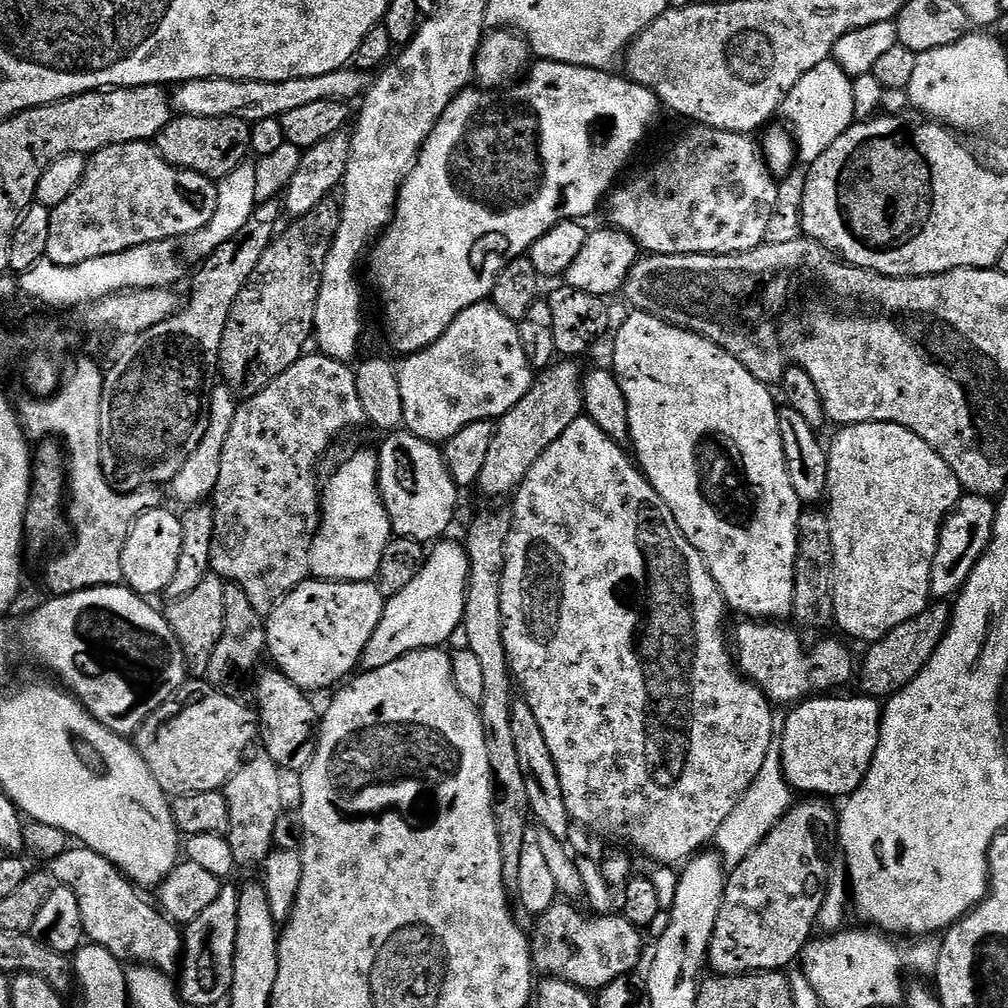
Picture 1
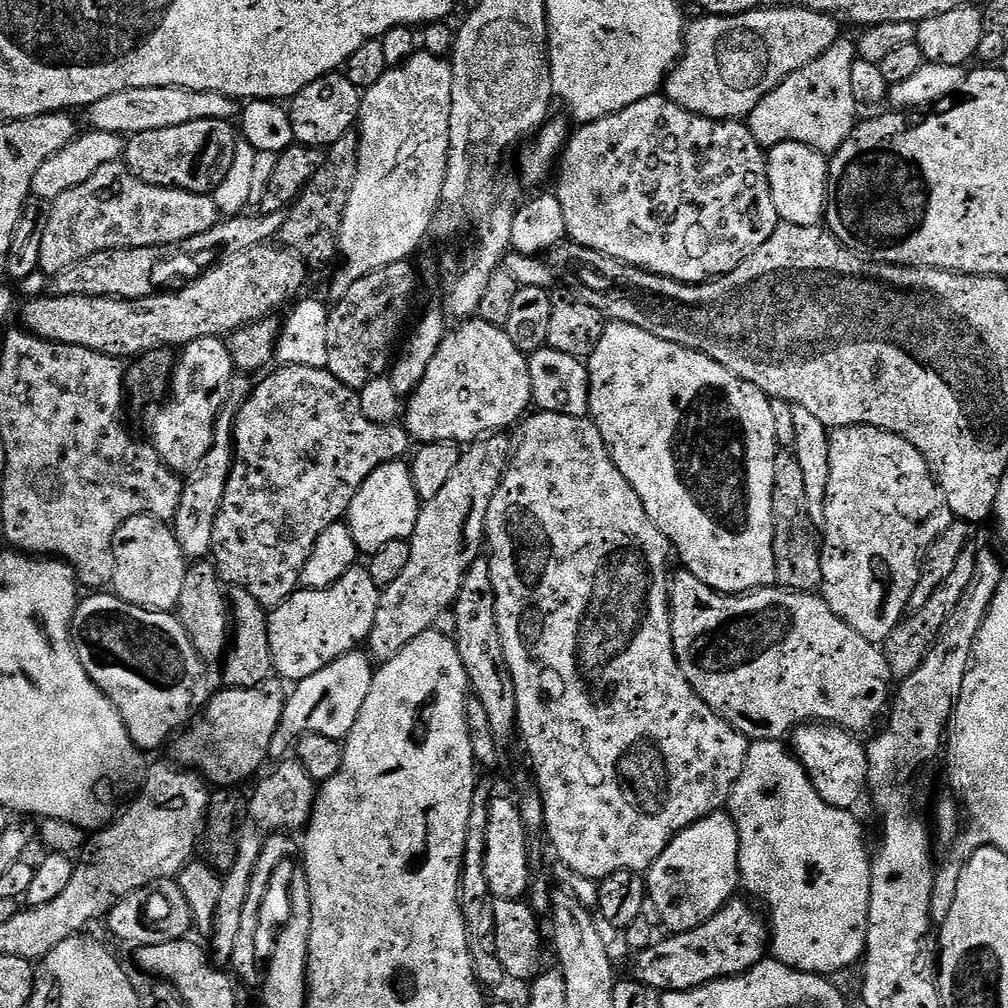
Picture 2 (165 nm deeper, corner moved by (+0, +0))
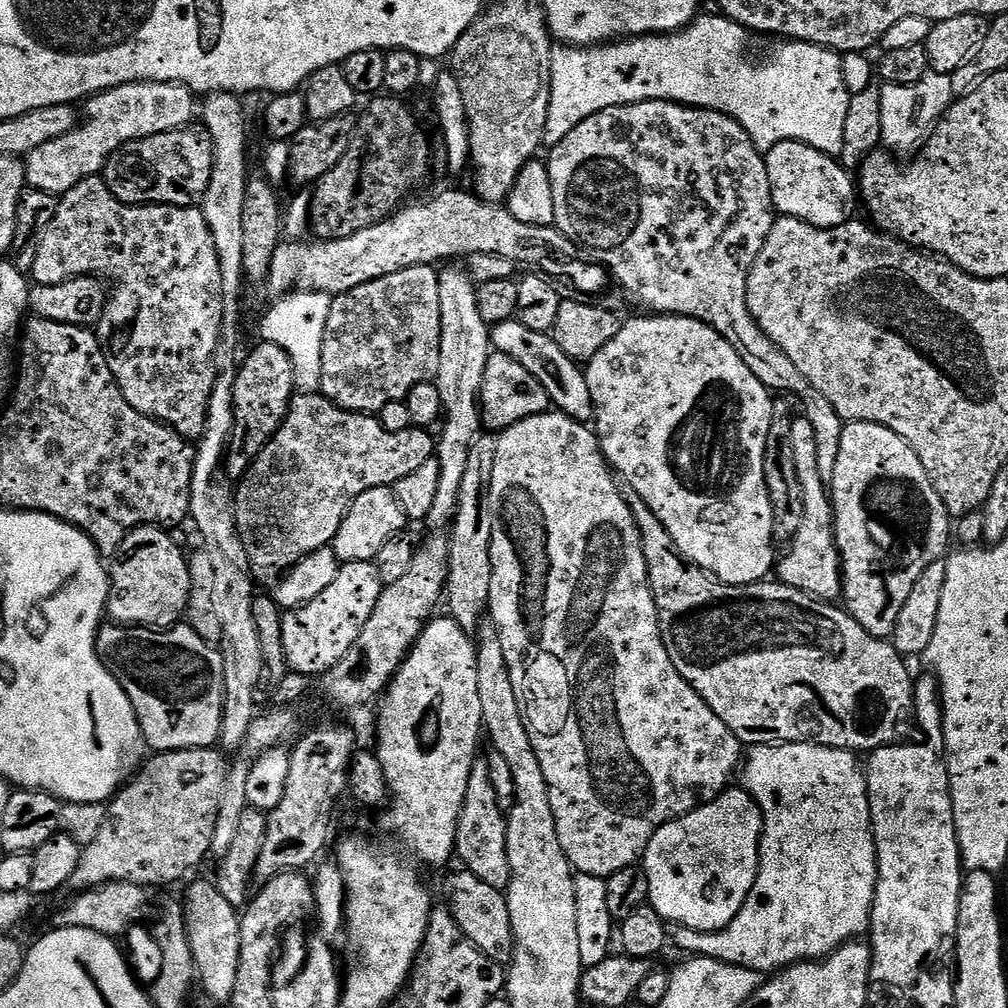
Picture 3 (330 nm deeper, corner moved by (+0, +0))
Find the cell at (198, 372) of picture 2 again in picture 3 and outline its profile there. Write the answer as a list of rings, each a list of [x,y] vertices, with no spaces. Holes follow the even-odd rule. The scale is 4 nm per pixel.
[[[100,176],[86,178],[82,182],[78,182],[78,186],[74,186],[74,190],[65,192],[63,196],[59,197],[54,218],[40,236],[38,254],[34,254],[34,266],[30,273],[31,279],[37,285],[61,283],[63,280],[74,279],[76,276],[97,276],[105,281],[113,280],[116,283],[116,289],[111,289],[104,312],[94,328],[104,351],[106,362],[110,366],[126,402],[130,402],[130,406],[134,406],[134,410],[155,420],[160,420],[186,437],[203,431],[205,405],[208,404],[212,387],[216,381],[220,331],[224,325],[224,291],[222,290],[222,270],[218,262],[218,252],[214,250],[214,238],[210,234],[210,226],[206,226],[203,211],[199,207],[192,207],[183,204],[123,204],[104,185]]]

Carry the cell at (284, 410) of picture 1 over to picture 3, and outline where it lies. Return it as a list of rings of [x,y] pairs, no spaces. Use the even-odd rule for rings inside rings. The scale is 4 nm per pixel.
[[[319,391],[300,392],[293,395],[292,401],[288,404],[288,413],[282,422],[282,426],[272,435],[270,442],[258,454],[258,458],[252,460],[252,464],[247,472],[239,477],[237,484],[240,485],[234,488],[236,529],[240,535],[242,546],[246,550],[248,566],[253,577],[257,581],[264,580],[267,576],[276,576],[275,578],[283,577],[298,562],[302,562],[302,558],[314,554],[314,550],[329,547],[342,526],[342,518],[346,518],[346,514],[350,510],[350,506],[358,498],[358,494],[366,494],[366,490],[386,488],[394,485],[398,482],[398,478],[406,478],[406,474],[412,473],[413,470],[418,470],[418,466],[422,466],[422,462],[433,459],[436,450],[436,440],[433,433],[432,436],[430,433],[431,431],[415,426],[406,430],[394,430],[391,432],[383,428],[375,415],[362,412],[347,412],[345,408],[340,408],[337,404],[331,404]]]

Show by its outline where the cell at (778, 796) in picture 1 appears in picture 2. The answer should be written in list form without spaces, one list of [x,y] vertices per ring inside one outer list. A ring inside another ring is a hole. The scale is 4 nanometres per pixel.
[[[758,740],[748,749],[748,757],[742,766],[742,774],[732,789],[730,815],[736,821],[740,832],[740,875],[742,888],[749,892],[749,897],[757,896],[768,907],[767,919],[770,921],[770,952],[775,959],[786,966],[803,972],[813,972],[819,976],[831,977],[832,972],[840,972],[852,963],[859,961],[868,946],[868,911],[870,910],[870,882],[872,881],[872,861],[870,848],[864,845],[864,828],[852,817],[847,808],[835,808],[821,796],[813,784],[808,769],[796,759],[795,755],[779,740]]]

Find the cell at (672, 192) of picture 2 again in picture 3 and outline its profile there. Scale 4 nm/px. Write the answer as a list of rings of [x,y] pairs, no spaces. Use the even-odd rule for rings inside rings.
[[[647,100],[641,104],[607,108],[586,118],[586,122],[574,126],[574,130],[570,130],[570,134],[566,134],[566,138],[562,138],[562,142],[555,144],[549,152],[552,153],[546,156],[546,163],[550,174],[550,190],[554,190],[554,218],[556,219],[554,227],[568,240],[572,240],[577,249],[584,251],[585,248],[589,252],[587,255],[595,263],[604,265],[612,273],[613,281],[625,293],[628,291],[638,303],[645,304],[648,307],[645,309],[656,314],[689,316],[702,321],[703,324],[709,324],[719,336],[726,338],[726,342],[730,342],[730,346],[734,346],[742,362],[750,366],[750,374],[754,374],[754,378],[758,378],[758,382],[762,382],[762,386],[766,386],[769,392],[773,394],[785,392],[788,396],[797,396],[801,406],[804,407],[801,408],[802,415],[810,422],[810,426],[814,426],[818,474],[825,482],[831,481],[834,466],[838,463],[838,446],[842,446],[842,430],[846,421],[840,417],[838,410],[834,410],[834,406],[830,406],[830,401],[819,390],[814,390],[814,386],[810,386],[802,370],[798,370],[798,366],[794,366],[794,362],[790,362],[790,358],[782,354],[779,346],[770,342],[770,338],[757,326],[746,302],[748,275],[770,234],[774,219],[771,184],[767,176],[765,157],[750,138],[750,134],[746,134],[746,130],[742,130],[742,126],[734,118],[721,112],[712,112],[709,108],[690,108],[686,104],[676,104],[672,100]]]

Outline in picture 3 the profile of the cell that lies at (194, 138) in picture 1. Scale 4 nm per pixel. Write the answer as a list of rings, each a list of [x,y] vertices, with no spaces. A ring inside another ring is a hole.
[[[189,126],[124,144],[105,162],[102,179],[123,204],[187,205],[191,196],[203,197],[213,170],[214,146],[210,134],[202,126]]]

